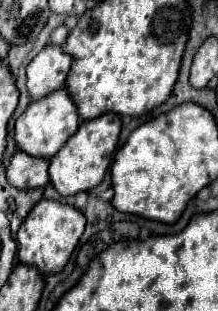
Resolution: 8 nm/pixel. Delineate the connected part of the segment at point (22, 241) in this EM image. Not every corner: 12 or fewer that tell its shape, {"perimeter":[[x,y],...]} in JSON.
{"perimeter":[[34,204],[18,230],[18,258],[44,276],[72,256],[84,214]]}

